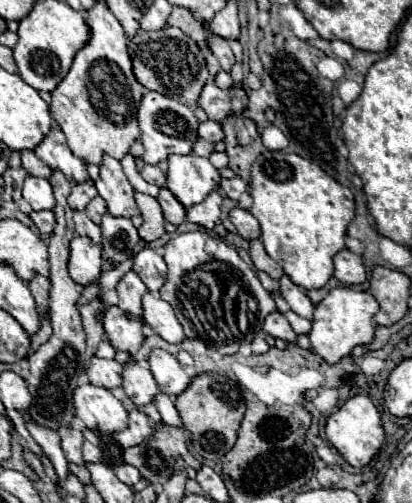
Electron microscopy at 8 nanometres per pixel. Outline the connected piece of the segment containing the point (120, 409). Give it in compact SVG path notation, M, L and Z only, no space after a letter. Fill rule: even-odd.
M81 383L73 393L75 415L89 427L115 433L127 427L127 411L109 389Z

